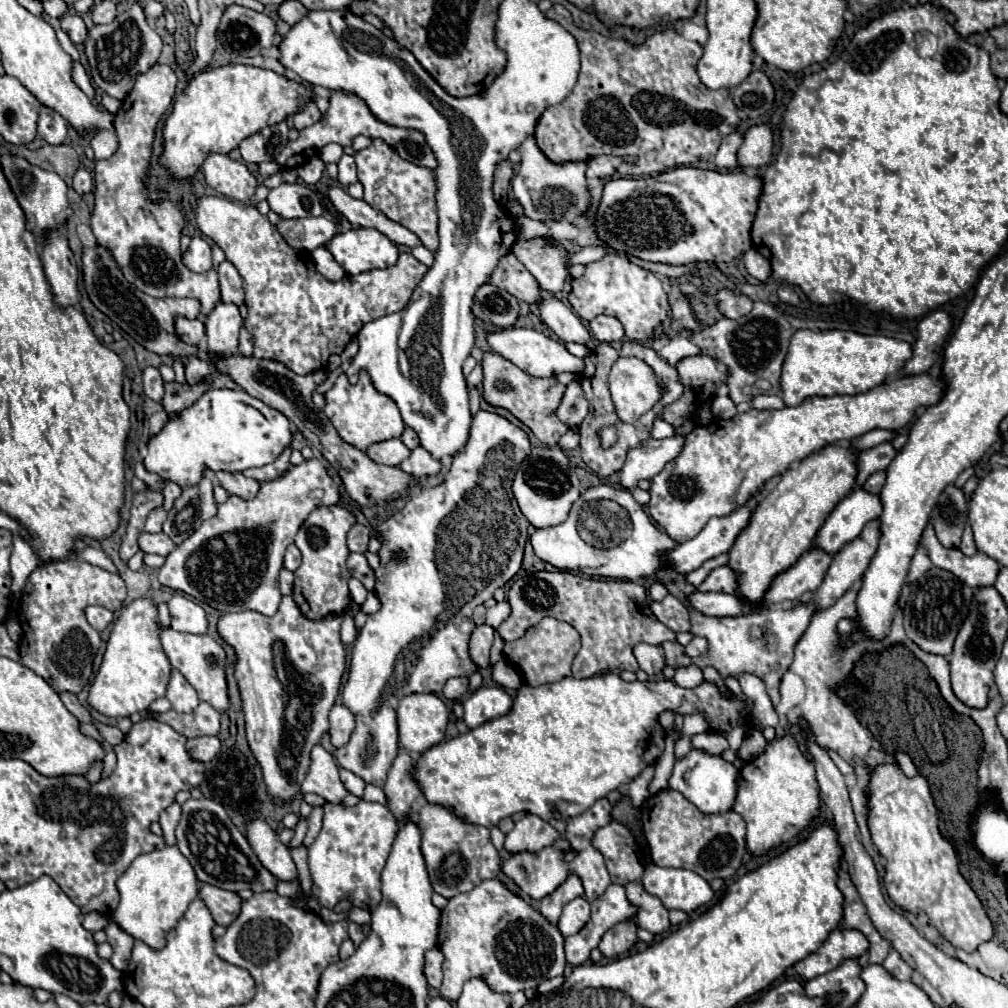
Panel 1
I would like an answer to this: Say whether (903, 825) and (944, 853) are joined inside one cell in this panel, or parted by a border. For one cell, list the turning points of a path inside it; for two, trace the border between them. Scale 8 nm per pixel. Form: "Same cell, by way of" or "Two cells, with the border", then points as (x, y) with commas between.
Same cell, by way of (927, 847)

